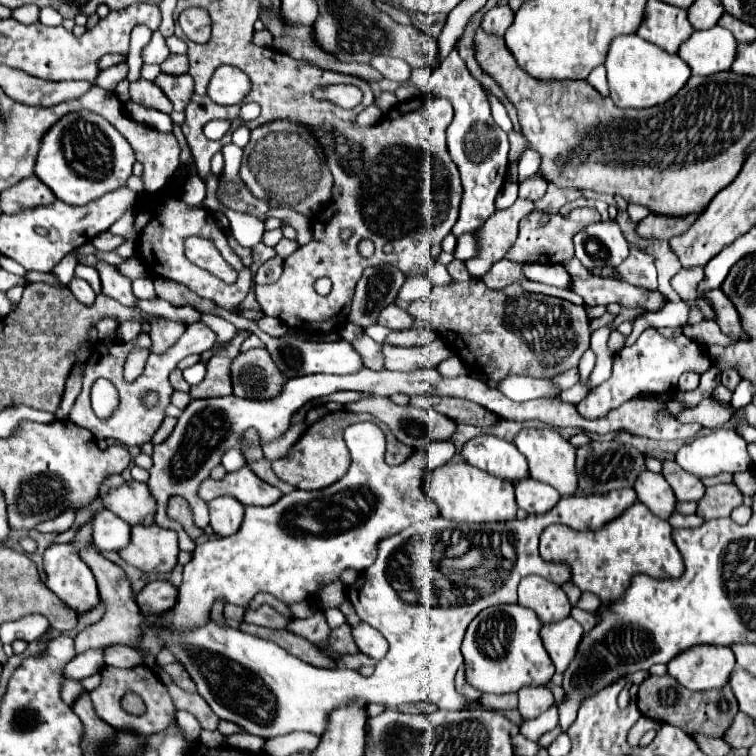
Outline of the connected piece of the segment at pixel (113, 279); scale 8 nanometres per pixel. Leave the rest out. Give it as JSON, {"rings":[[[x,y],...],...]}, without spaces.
{"rings":[[[97,263],[97,271],[101,277],[101,285],[103,285],[103,293],[115,301],[119,301],[121,305],[135,305],[137,297],[131,291],[131,281],[125,279],[123,275],[117,273],[117,269],[113,265],[107,263]]]}

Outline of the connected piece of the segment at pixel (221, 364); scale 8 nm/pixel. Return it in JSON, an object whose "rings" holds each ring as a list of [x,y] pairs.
{"rings":[[[239,331],[227,349],[223,349],[221,353],[213,355],[207,361],[207,375],[199,385],[191,387],[191,397],[193,399],[209,399],[209,397],[225,397],[233,393],[231,387],[231,377],[229,377],[229,365],[233,363],[233,359],[239,355],[239,347],[243,343],[243,339],[249,337],[249,333]]]}

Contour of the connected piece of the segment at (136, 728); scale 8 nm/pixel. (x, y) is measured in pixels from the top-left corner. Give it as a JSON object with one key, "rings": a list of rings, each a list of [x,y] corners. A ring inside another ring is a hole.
{"rings":[[[137,665],[137,667],[131,667],[131,669],[105,667],[101,671],[101,677],[103,677],[101,685],[97,689],[93,689],[89,695],[91,695],[91,701],[95,705],[97,715],[103,721],[107,721],[111,727],[115,727],[115,729],[129,729],[131,733],[137,733],[137,735],[145,737],[145,735],[163,731],[171,723],[171,719],[175,717],[177,710],[173,705],[173,701],[169,701],[169,691],[159,681],[159,677],[153,673],[153,669],[149,669],[147,665]],[[125,691],[135,691],[135,693],[139,693],[143,697],[143,701],[147,705],[147,713],[145,715],[133,717],[133,715],[125,713],[119,707],[119,693],[125,693]]]}

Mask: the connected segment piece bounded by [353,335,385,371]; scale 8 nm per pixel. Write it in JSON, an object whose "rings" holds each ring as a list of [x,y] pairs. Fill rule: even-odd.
{"rings":[[[361,335],[357,341],[353,341],[355,349],[361,353],[365,367],[369,369],[385,369],[385,357],[381,357],[381,345],[375,343],[371,337]]]}

